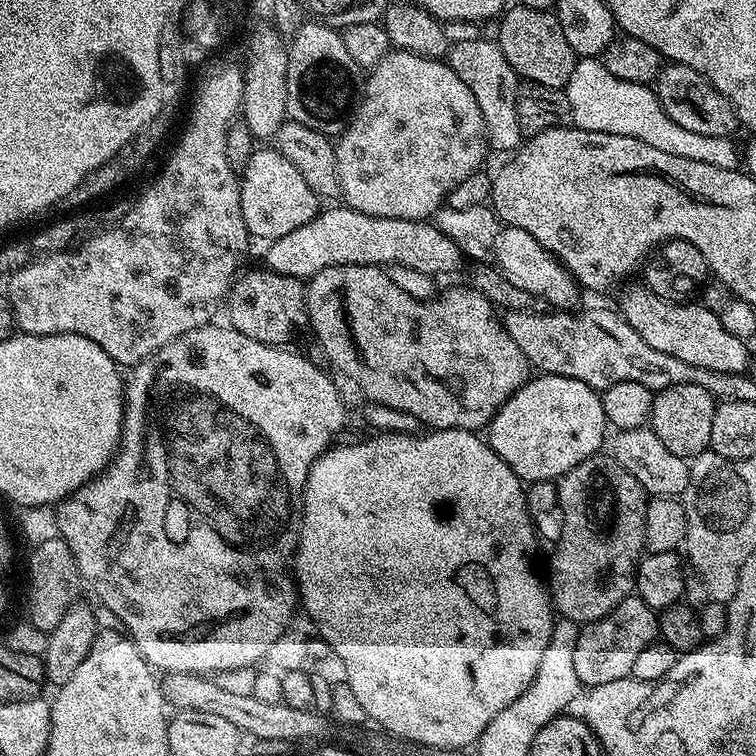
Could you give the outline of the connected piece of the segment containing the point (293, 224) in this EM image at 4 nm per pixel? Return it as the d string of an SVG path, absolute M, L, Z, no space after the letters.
M275 146L257 147L239 177L239 181L242 218L248 227L249 237L256 239L257 236L258 239L264 240L263 242L271 242L282 238L282 234L290 234L290 230L298 230L298 226L306 226L306 222L310 222L316 216L318 211L316 191L308 185L306 178L302 178L302 174L298 174L290 158L283 156Z

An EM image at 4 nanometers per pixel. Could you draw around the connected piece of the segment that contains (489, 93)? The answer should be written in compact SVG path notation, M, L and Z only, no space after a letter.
M495 39L460 40L457 44L455 41L448 49L446 63L454 70L454 74L458 74L458 78L462 78L462 82L466 82L466 86L470 86L470 94L474 94L478 110L482 110L489 149L493 153L515 152L522 143L516 105L518 77L510 62L506 62L506 54L502 54L499 43Z

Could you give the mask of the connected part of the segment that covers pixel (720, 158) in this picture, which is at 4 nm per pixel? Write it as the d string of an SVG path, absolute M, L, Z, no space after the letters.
M580 58L570 74L566 93L569 98L571 123L582 130L605 132L606 134L626 134L646 142L646 146L655 146L666 154L678 154L678 158L690 158L694 162L706 162L706 166L722 166L722 170L739 169L742 156L731 143L729 137L707 137L678 126L674 119L666 114L655 91L647 84L622 82L606 70L603 59Z

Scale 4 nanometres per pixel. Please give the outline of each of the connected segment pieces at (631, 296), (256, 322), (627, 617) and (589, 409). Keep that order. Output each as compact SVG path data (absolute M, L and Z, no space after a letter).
M637 282L621 294L618 312L642 336L647 345L654 346L671 357L680 358L692 366L725 374L747 371L747 343L725 330L719 315L704 308L699 302L663 300L643 283Z
M259 266L253 272L241 271L232 281L226 297L227 323L254 342L288 346L300 331L309 327L308 297L303 279L272 272Z
M638 595L627 596L610 614L583 625L574 650L574 671L581 685L597 688L606 682L618 682L631 677L634 662L646 646L657 643L660 622L657 609L646 606Z
M540 374L529 379L494 414L486 439L521 481L556 480L605 447L601 393L570 377Z

